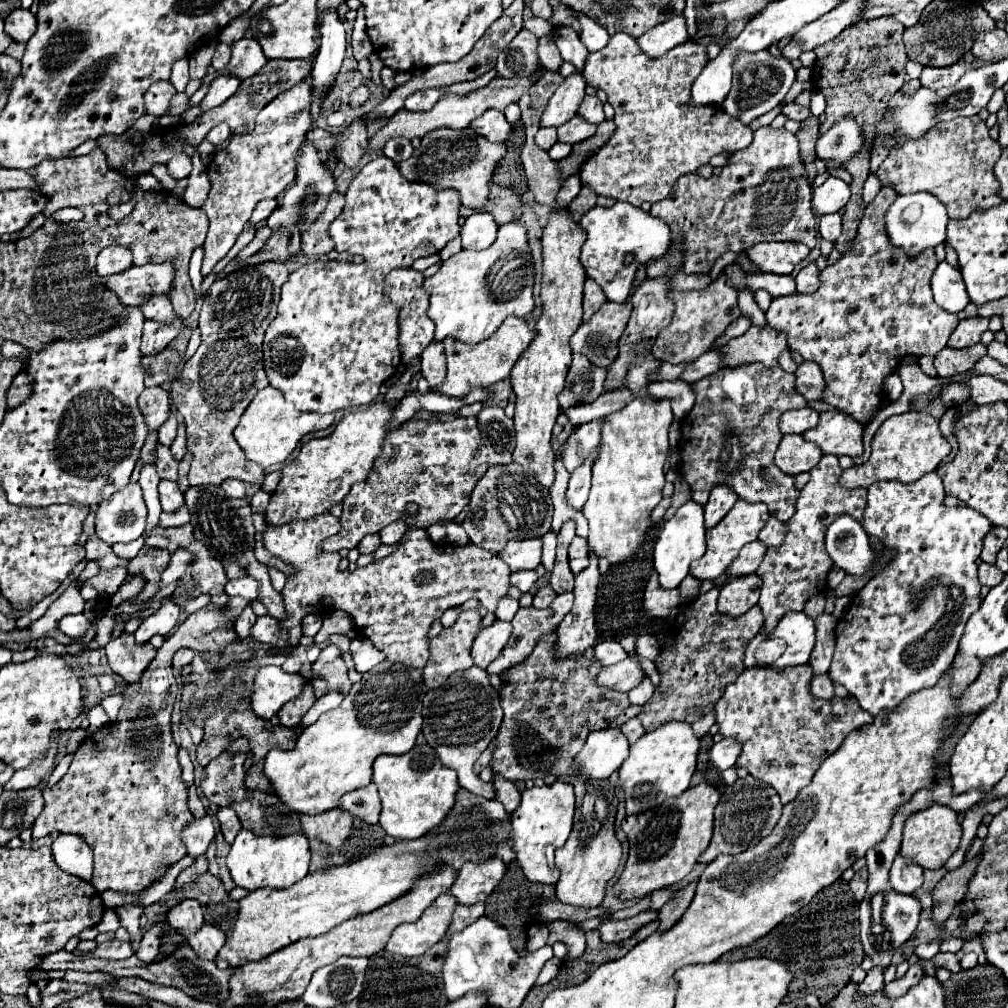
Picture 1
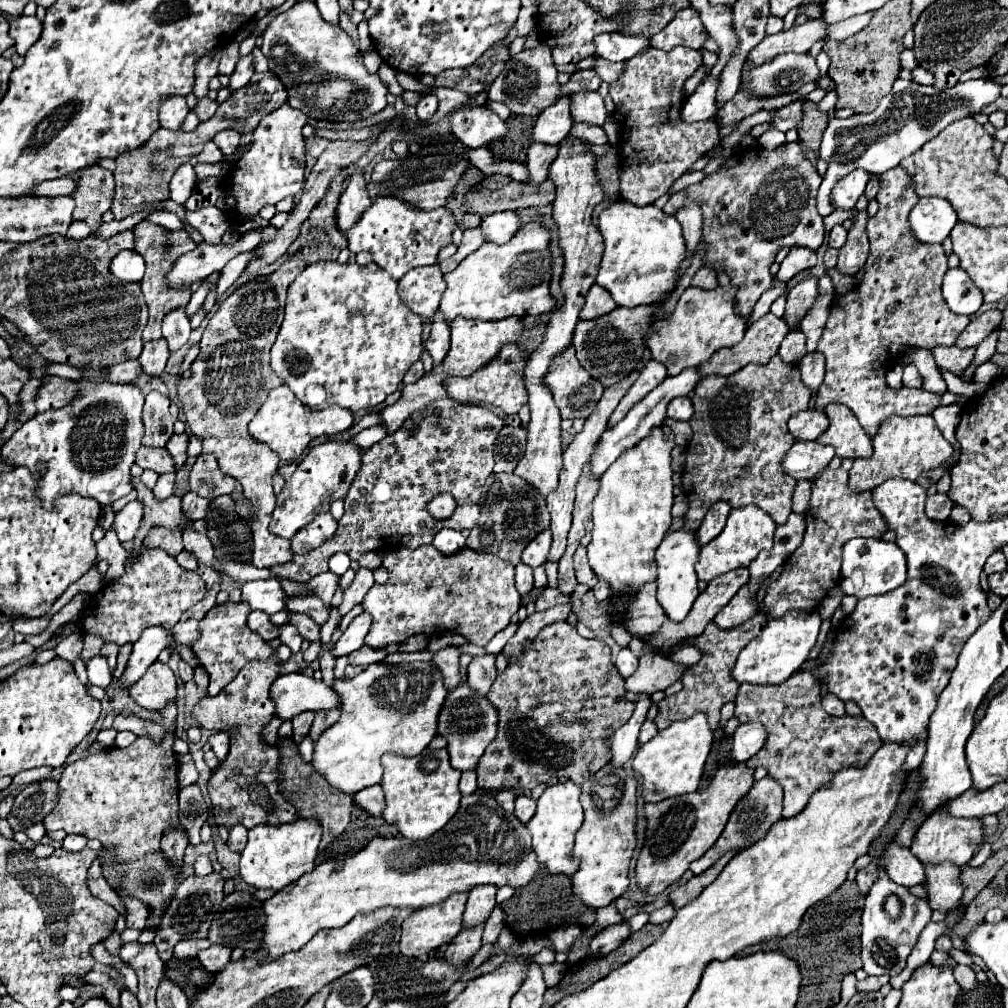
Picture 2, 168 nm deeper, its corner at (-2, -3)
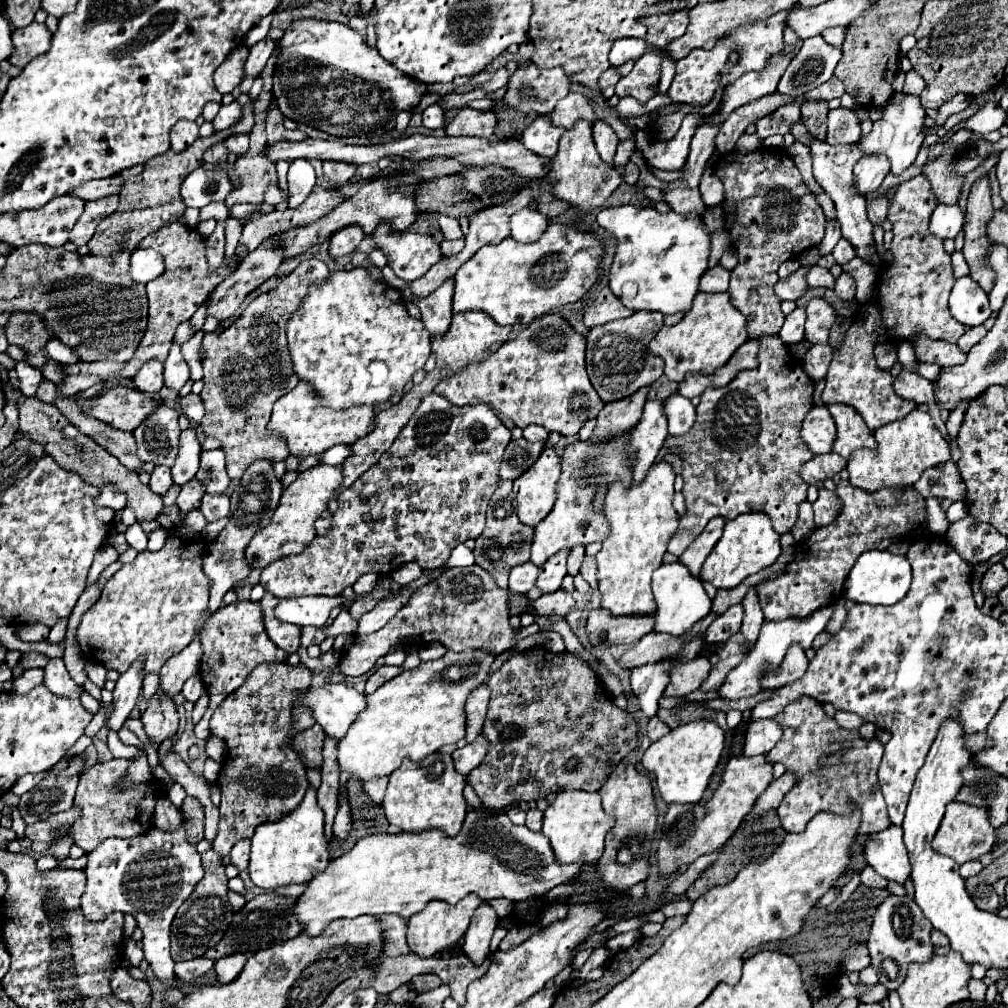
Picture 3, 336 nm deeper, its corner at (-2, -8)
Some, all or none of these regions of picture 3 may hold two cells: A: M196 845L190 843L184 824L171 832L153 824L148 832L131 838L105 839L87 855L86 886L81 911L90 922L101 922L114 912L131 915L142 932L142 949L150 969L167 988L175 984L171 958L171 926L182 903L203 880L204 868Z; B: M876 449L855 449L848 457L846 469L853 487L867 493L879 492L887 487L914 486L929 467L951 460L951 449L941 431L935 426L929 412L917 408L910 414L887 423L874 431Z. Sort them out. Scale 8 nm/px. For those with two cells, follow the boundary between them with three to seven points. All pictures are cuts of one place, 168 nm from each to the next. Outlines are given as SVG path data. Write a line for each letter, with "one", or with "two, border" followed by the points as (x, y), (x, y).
A: one
B: one

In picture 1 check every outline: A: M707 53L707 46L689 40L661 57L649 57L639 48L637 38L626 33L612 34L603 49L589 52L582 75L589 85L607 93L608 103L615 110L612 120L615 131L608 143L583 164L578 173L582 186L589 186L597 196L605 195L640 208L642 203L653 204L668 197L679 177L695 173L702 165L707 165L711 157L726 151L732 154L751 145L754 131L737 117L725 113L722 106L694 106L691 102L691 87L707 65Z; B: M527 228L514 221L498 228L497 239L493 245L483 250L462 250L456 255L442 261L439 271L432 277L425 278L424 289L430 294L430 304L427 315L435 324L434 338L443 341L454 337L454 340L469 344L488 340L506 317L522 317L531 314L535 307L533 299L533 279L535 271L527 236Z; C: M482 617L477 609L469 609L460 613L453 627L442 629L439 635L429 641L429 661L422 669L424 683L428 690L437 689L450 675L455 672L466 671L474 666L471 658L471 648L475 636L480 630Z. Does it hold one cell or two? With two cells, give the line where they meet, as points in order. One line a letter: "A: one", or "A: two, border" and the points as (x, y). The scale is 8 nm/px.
A: one
B: one
C: one

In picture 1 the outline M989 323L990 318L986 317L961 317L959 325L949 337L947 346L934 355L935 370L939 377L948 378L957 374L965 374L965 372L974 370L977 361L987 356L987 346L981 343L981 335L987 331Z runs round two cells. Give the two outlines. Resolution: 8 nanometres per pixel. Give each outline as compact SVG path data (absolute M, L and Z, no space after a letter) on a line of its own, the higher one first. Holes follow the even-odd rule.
M961 317L959 325L949 337L947 346L964 349L981 342L981 335L988 329L990 318L986 317Z
M976 343L964 349L945 346L934 355L935 370L939 377L954 377L957 374L965 374L974 370L977 361L987 356L987 346Z

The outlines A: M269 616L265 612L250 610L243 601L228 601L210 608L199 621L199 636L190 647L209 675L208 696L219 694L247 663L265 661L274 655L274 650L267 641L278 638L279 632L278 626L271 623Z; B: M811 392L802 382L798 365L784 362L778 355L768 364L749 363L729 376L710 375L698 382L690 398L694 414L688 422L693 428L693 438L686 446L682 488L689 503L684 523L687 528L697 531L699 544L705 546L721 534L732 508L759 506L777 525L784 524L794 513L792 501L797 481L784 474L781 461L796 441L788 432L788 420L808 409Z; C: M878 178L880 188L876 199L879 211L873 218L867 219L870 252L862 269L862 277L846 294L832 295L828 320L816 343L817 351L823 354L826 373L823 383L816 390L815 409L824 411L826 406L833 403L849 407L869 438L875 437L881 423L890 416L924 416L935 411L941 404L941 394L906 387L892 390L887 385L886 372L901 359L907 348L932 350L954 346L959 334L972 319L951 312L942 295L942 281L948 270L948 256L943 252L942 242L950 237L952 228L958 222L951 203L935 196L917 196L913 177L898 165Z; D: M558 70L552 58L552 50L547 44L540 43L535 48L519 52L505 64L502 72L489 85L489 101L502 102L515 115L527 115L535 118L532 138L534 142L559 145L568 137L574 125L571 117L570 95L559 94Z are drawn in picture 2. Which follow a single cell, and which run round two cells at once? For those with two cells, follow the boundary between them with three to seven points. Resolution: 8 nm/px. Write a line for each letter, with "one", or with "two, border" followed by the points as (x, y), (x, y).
A: two, border (252, 611), (246, 616), (246, 625), (266, 641)
B: two, border (731, 508), (724, 500), (718, 500), (704, 514), (697, 530)
C: two, border (920, 197), (907, 213), (908, 232), (920, 243), (941, 244)
D: two, border (560, 95), (548, 105), (535, 118)

